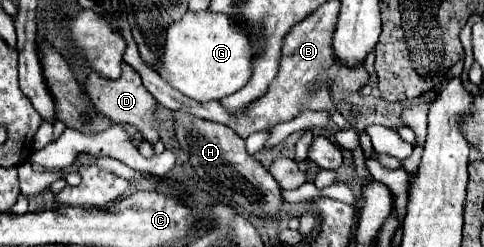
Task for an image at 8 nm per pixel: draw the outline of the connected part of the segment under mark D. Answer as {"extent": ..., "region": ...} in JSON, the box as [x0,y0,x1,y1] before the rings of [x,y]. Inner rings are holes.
{"extent":[84,62,158,144],"region":[[[126,62],[122,64],[122,76],[118,80],[108,80],[98,72],[90,72],[88,80],[84,82],[84,90],[100,114],[118,124],[132,124],[146,140],[150,140],[152,144],[158,142],[158,122],[154,116],[158,102],[152,96],[148,100],[148,90],[142,86],[140,74]]]}

